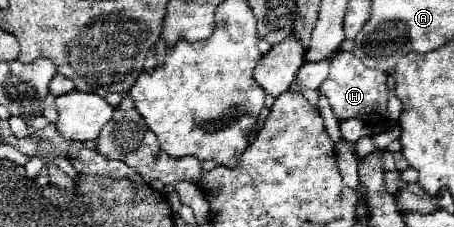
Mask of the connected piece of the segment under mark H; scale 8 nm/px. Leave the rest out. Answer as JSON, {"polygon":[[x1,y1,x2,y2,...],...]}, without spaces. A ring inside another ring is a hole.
{"polygon":[[341,51,331,61,329,77,323,81,321,91,327,95,331,109,339,121,343,119,361,119,365,125,381,125,385,123,385,107,387,107,387,93,389,93,389,79,383,71,369,69,357,59,355,53]]}

